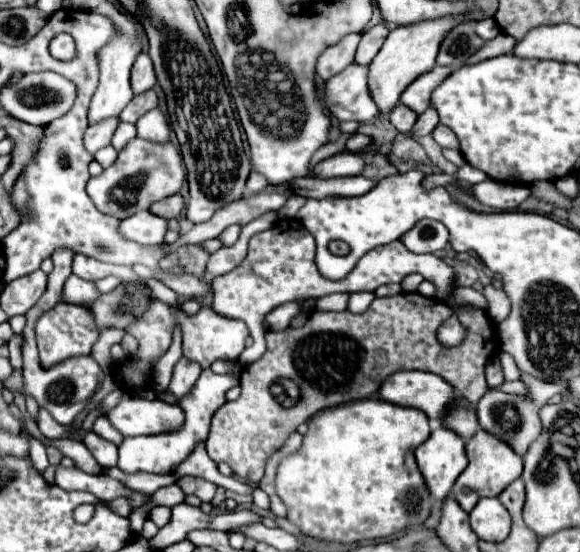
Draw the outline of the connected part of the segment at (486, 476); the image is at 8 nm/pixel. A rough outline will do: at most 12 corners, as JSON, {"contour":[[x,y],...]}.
{"contour":[[478,430],[452,488],[470,512],[522,474],[522,458]]}

